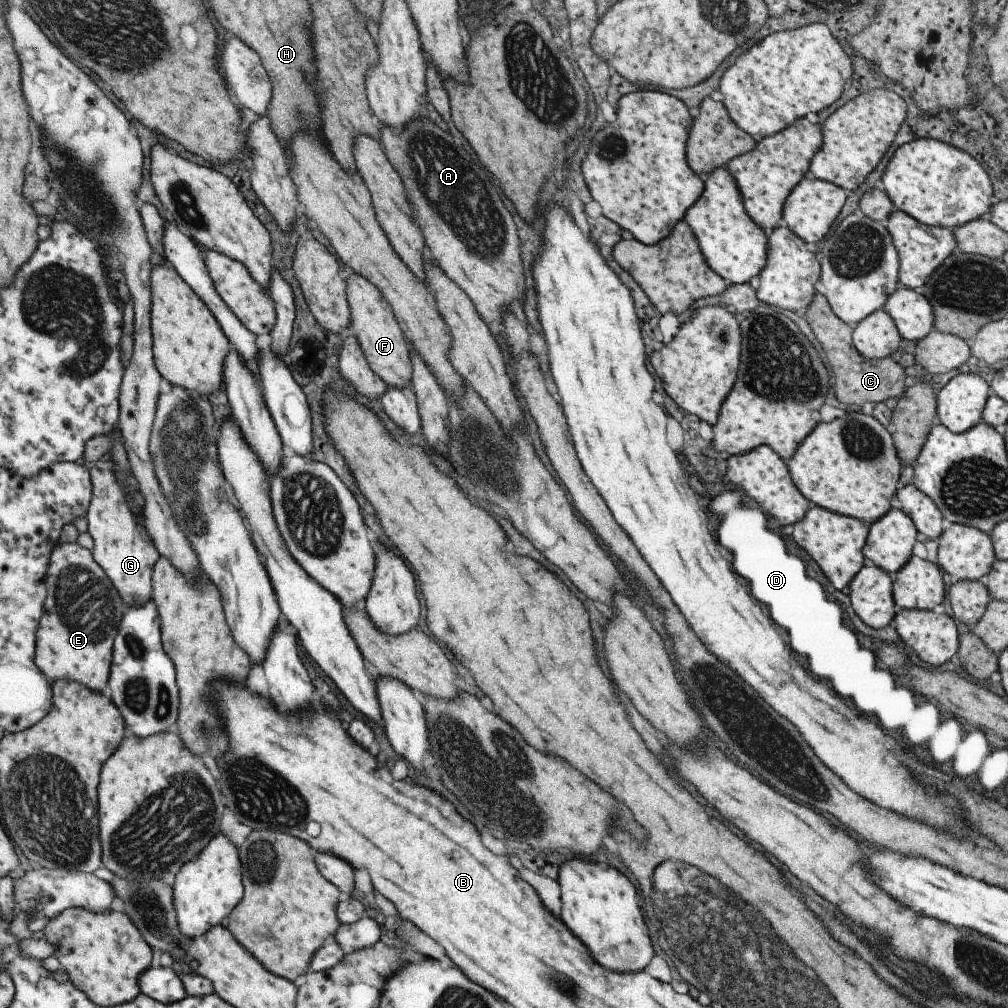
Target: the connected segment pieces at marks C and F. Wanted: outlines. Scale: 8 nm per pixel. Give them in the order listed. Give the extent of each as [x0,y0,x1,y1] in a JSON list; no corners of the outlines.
[[805,292,906,406],[346,273,412,387]]

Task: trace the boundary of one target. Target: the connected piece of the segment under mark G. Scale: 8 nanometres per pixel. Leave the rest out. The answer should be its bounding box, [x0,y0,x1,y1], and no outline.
[85,460,160,607]

